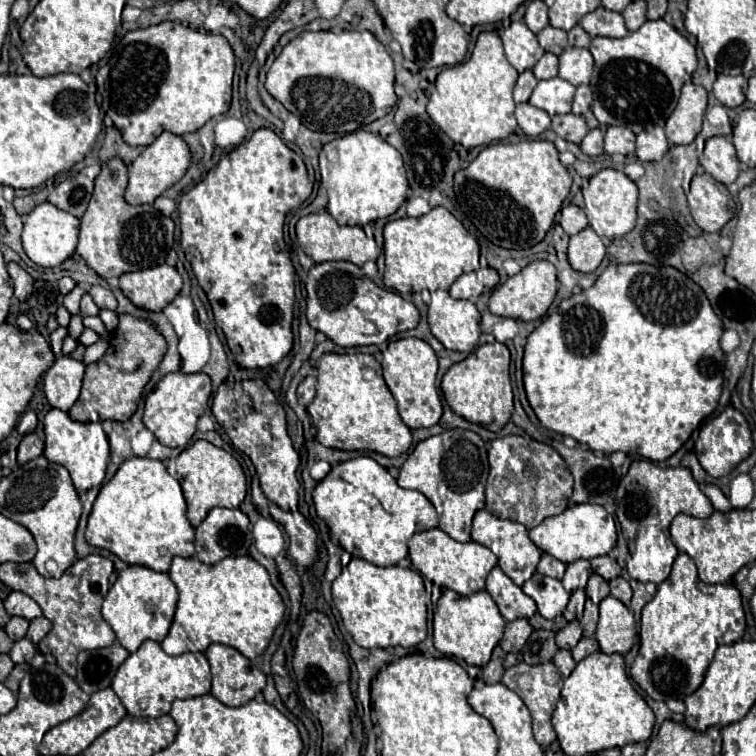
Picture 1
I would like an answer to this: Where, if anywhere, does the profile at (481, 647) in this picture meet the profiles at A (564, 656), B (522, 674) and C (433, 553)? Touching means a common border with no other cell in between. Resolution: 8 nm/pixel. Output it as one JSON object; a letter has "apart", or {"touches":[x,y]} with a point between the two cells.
{"A":"apart","B":"apart","C":{"touches":[463,595]}}

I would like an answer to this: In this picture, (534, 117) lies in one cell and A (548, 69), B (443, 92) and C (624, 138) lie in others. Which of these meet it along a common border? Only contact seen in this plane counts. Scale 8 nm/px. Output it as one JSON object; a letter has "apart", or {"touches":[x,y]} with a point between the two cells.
{"A":"apart","B":{"touches":[515,117]},"C":"apart"}

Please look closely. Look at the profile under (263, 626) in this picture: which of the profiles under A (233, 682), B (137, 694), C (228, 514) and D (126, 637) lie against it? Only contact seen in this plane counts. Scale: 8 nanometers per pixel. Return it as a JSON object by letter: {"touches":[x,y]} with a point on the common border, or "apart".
{"A":{"touches":[232,647]},"B":{"touches":[179,653]},"C":{"touches":[220,560]},"D":{"touches":[175,605]}}

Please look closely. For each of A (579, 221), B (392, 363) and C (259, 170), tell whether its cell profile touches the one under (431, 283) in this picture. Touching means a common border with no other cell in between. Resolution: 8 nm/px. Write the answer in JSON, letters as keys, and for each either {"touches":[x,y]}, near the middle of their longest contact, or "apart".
{"A":"apart","B":"apart","C":"apart"}

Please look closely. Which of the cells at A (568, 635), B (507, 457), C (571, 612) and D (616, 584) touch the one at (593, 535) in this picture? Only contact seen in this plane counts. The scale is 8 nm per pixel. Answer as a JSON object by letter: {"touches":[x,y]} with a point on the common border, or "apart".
{"A":"apart","B":{"touches":[548,517]},"C":"apart","D":"apart"}

